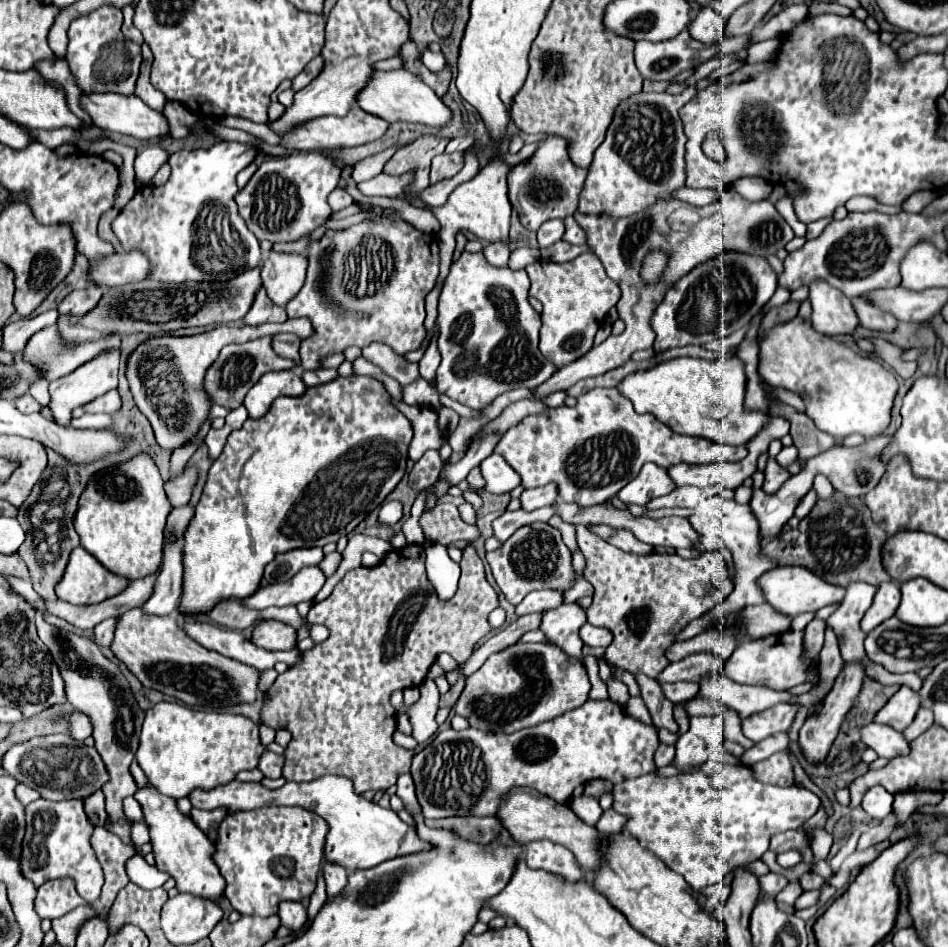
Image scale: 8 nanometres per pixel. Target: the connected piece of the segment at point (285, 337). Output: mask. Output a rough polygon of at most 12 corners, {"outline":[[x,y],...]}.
{"outline":[[291,333],[273,335],[273,351],[299,363],[301,339]]}

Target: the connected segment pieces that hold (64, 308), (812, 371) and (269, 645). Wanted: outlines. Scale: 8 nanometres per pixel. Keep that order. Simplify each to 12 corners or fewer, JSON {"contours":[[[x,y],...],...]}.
{"contours":[[[101,287],[73,291],[59,315],[87,315],[103,295]],[[799,315],[759,341],[765,383],[823,395],[817,429],[889,427],[893,373]],[[275,619],[255,625],[251,643],[269,651],[293,649],[295,629]]]}

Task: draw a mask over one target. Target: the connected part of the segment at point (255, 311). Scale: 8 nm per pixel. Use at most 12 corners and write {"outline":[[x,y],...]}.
{"outline":[[261,289],[245,325],[287,321],[283,307],[277,307]]}

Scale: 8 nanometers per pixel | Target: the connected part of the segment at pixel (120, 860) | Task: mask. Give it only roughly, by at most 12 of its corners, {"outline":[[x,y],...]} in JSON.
{"outline":[[103,827],[91,847],[105,873],[101,897],[91,907],[105,915],[129,883],[125,863],[137,855]]}

